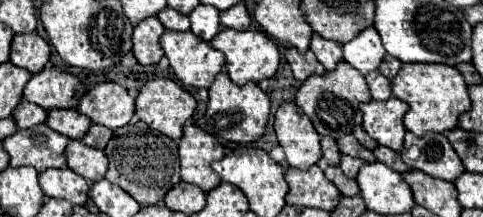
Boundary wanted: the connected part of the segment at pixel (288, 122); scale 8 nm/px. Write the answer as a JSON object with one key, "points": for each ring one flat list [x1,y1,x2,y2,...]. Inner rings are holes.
{"points":[[284,102,274,118,274,130,280,146,286,152,286,162,292,168,308,170,322,158,322,136,314,130,312,120,300,114,296,104]]}

